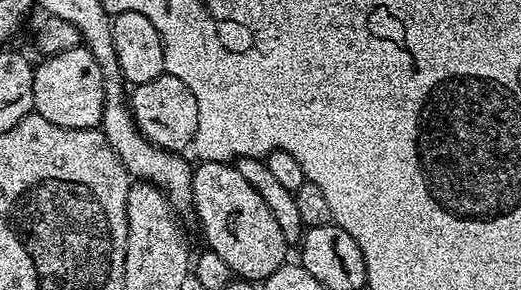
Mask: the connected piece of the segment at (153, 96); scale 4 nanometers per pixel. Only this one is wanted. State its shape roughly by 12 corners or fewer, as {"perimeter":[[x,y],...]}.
{"perimeter":[[164,72],[132,86],[138,131],[172,153],[192,146],[199,107]]}

